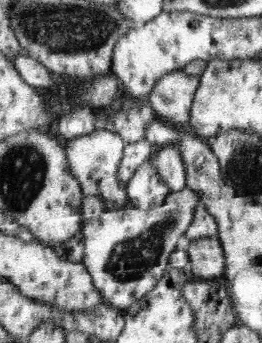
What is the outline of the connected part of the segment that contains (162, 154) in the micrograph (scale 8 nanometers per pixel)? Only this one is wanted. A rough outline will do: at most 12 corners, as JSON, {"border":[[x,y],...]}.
{"border":[[176,145],[156,148],[152,163],[170,192],[187,185],[186,163]]}

